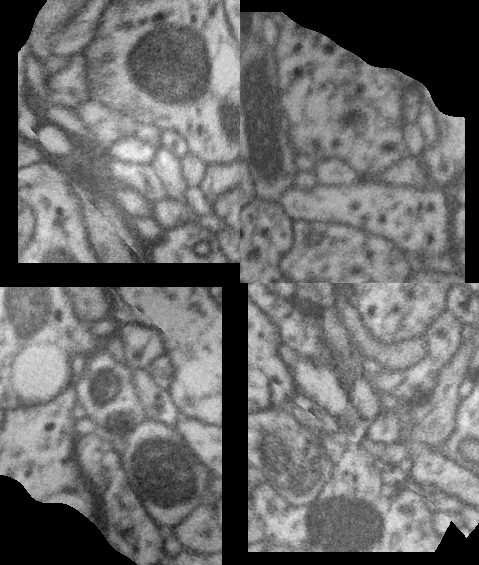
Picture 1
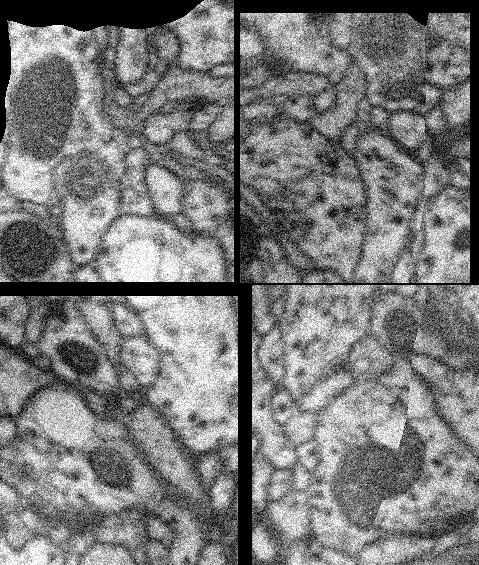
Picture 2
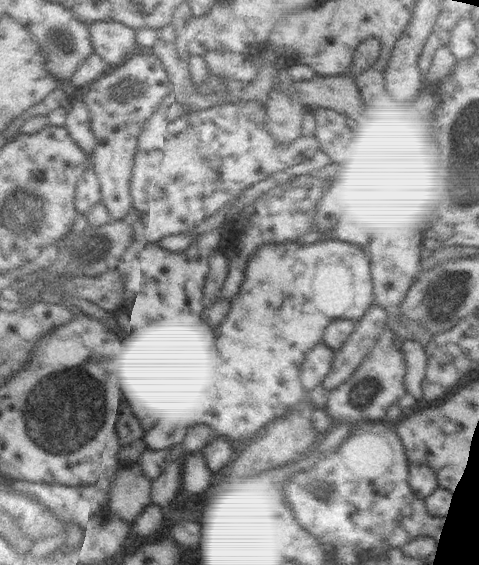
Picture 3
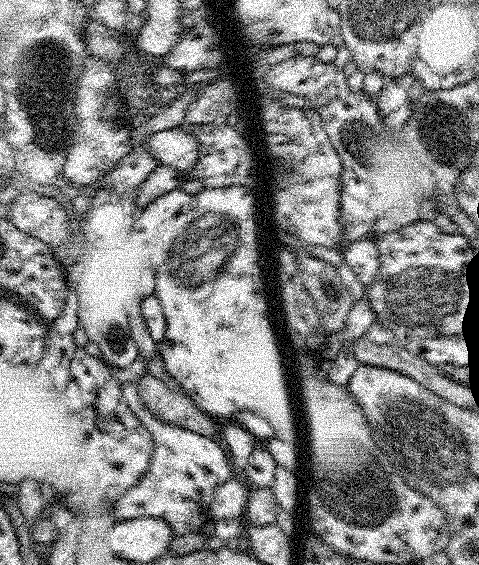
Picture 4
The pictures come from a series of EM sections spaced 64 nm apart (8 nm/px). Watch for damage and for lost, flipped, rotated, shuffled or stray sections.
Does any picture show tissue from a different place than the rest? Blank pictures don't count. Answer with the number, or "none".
none

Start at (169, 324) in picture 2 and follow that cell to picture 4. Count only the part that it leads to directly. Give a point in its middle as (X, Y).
(213, 348)

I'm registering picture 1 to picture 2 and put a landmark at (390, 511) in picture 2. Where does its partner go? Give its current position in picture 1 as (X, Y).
(116, 37)

